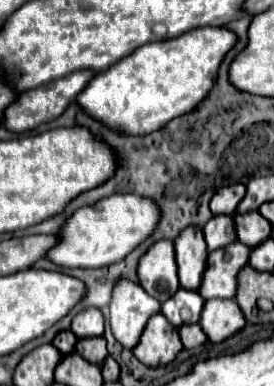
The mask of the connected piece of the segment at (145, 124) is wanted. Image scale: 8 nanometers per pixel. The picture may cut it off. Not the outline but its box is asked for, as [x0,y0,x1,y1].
[76,27,236,135]

